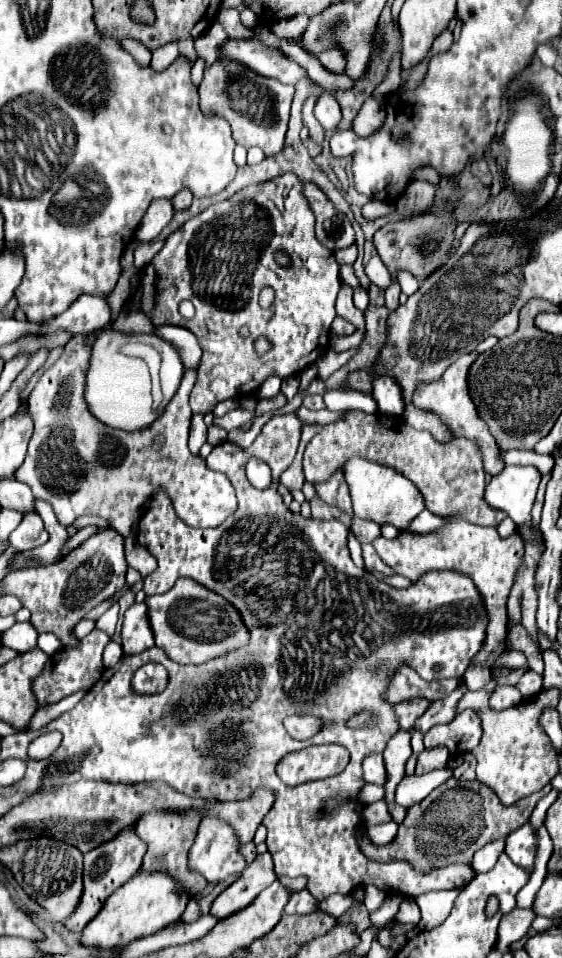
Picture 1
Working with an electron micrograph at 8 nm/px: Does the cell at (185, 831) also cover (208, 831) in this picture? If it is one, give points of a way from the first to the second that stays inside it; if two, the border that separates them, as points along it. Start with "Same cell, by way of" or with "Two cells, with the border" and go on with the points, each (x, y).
Two cells, with the border (202, 817), (194, 844), (188, 853), (188, 869), (200, 874), (208, 883)

